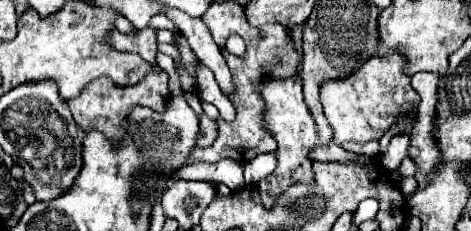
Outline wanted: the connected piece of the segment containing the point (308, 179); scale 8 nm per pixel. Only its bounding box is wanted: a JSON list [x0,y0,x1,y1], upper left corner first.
[259,77,317,209]

